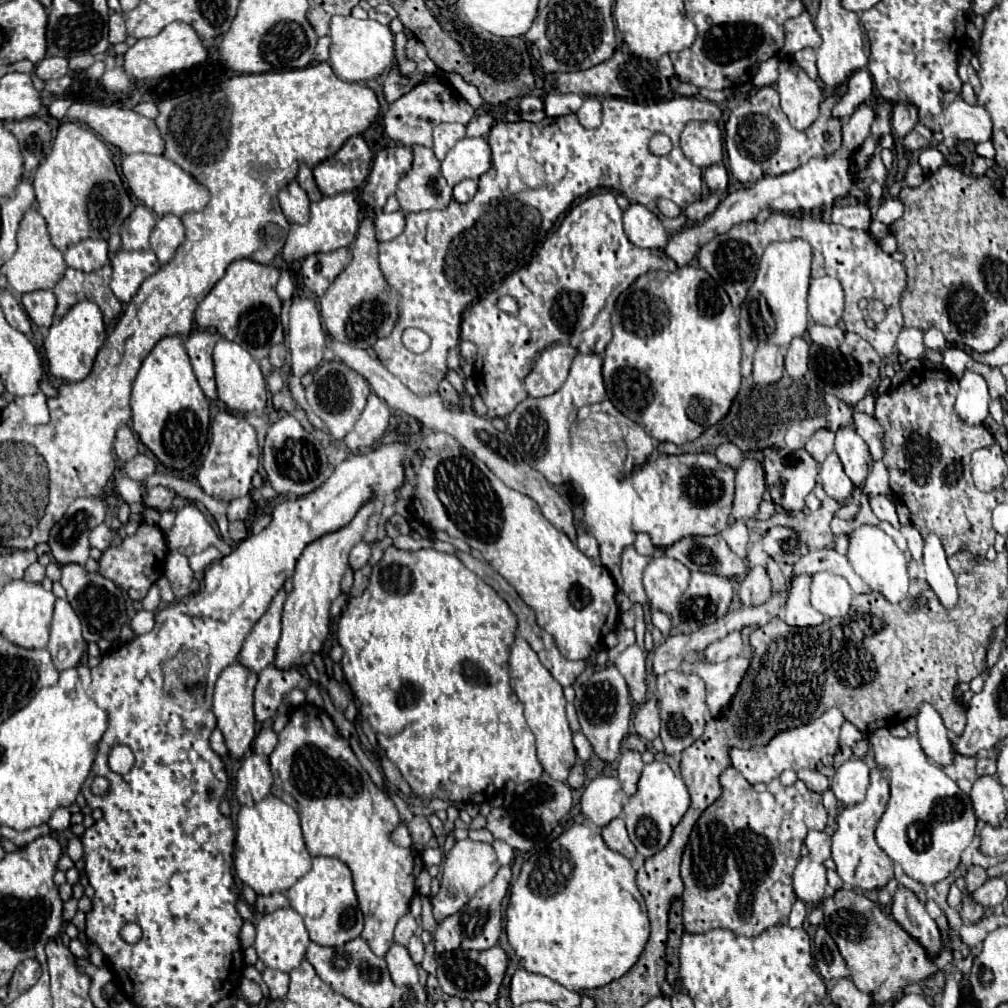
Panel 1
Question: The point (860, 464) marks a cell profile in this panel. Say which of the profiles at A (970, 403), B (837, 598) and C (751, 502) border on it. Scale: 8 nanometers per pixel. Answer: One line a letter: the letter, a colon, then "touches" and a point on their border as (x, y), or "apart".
A: apart
B: apart
C: apart

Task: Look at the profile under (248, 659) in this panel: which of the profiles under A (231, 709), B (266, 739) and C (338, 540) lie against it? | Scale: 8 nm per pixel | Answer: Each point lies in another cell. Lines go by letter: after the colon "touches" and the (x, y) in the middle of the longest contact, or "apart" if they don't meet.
A: touches (247, 666)
B: apart
C: touches (280, 628)

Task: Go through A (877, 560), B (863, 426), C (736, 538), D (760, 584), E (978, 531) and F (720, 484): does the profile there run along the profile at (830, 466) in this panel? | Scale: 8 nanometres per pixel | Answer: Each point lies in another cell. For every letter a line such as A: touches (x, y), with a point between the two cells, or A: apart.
A: apart
B: apart
C: apart
D: apart
E: apart
F: apart

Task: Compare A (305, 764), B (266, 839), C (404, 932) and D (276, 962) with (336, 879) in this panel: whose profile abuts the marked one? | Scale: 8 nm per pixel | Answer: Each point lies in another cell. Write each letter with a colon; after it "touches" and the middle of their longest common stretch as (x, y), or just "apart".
A: touches (352, 885)
B: touches (301, 876)
C: apart
D: touches (302, 920)

